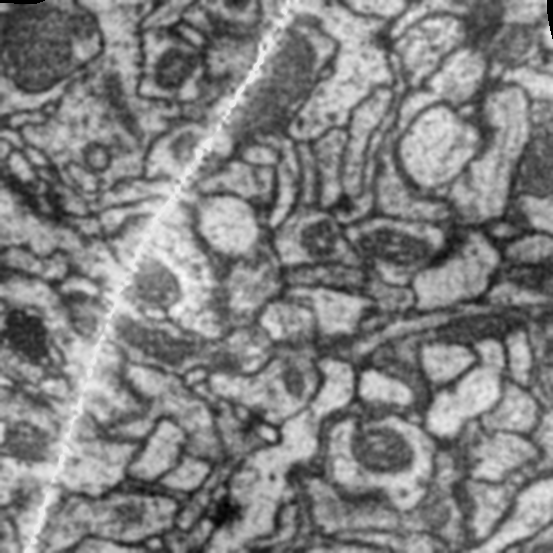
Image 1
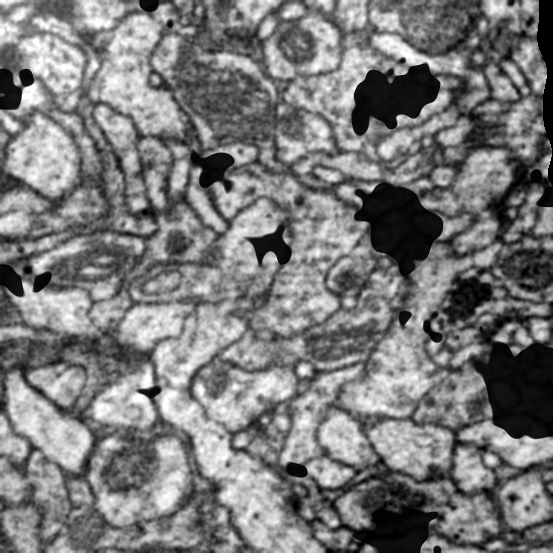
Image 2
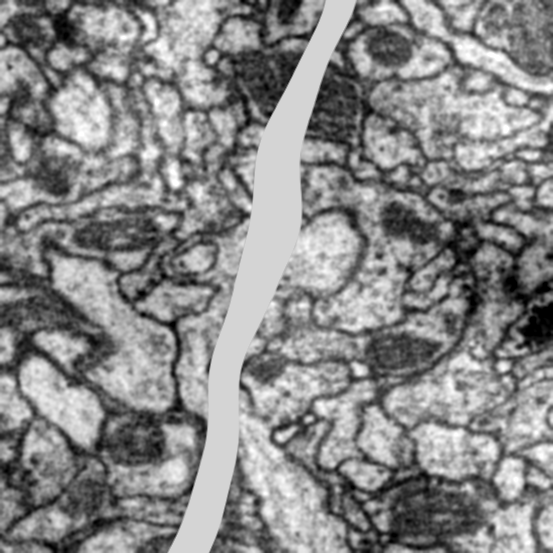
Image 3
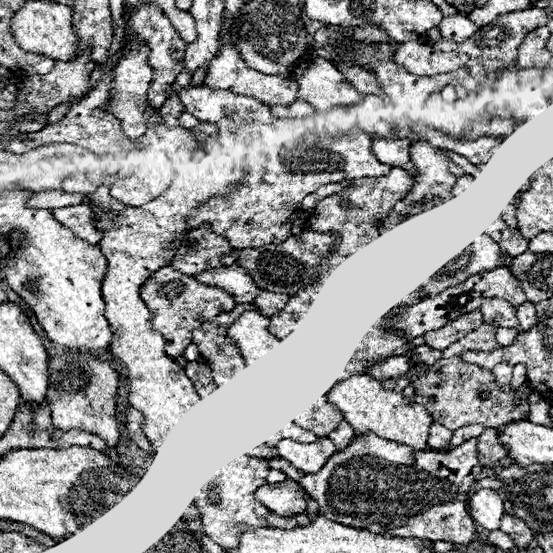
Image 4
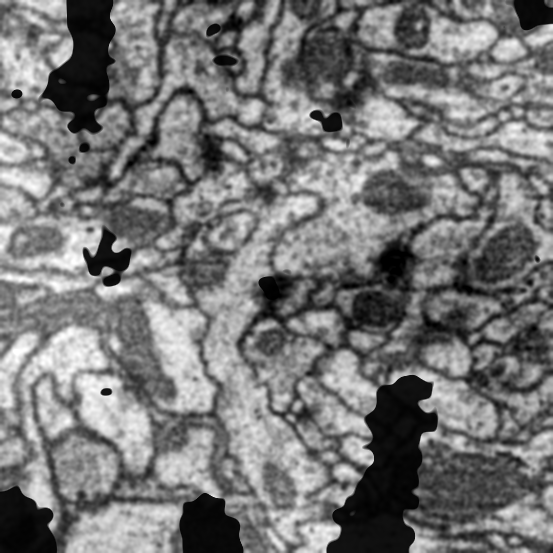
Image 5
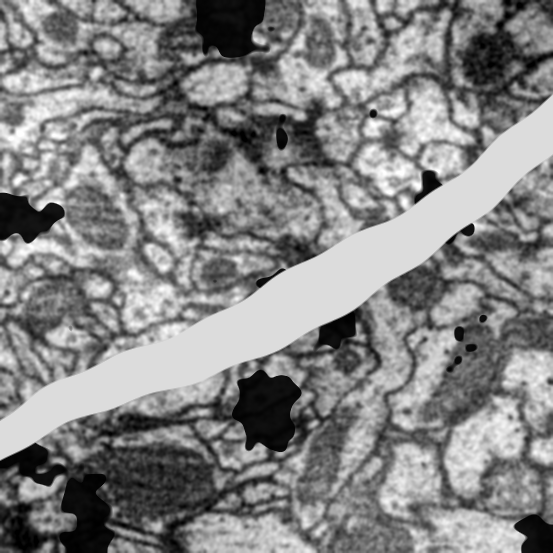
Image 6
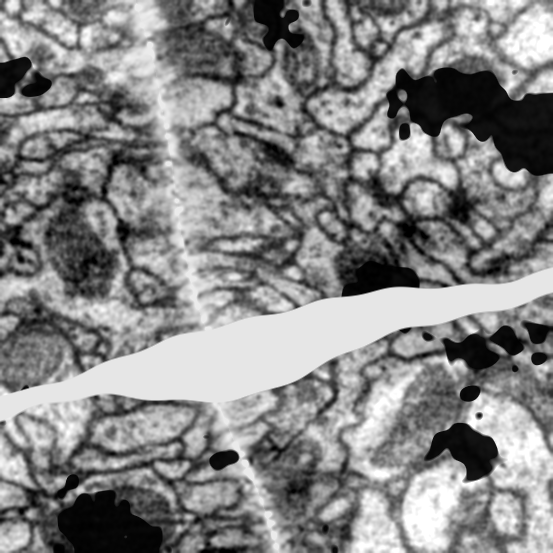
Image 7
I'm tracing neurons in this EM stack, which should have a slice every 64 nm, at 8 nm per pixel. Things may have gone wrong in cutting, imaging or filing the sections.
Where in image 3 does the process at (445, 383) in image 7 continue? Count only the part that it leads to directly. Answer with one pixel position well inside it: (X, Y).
(136, 373)

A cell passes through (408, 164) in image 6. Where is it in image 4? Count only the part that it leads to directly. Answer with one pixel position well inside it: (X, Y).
(165, 141)

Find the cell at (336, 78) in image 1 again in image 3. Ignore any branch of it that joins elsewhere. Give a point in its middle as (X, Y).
(186, 25)

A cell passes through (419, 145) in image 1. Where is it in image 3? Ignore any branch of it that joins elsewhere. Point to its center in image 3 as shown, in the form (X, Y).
(81, 115)

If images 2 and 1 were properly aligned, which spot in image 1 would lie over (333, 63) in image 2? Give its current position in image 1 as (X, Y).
(140, 89)

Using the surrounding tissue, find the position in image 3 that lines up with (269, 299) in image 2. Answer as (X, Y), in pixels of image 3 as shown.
(343, 300)

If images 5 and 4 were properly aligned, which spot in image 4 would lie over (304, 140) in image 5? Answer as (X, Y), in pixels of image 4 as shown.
(247, 104)

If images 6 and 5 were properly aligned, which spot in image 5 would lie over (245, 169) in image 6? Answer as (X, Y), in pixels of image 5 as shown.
(353, 202)

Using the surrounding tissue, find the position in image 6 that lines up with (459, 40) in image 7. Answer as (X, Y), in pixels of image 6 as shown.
(478, 19)

